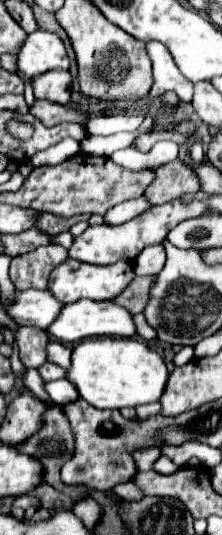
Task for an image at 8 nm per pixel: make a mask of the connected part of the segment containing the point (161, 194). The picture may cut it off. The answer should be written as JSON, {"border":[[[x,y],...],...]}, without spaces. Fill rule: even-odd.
{"border":[[[174,160],[156,168],[156,180],[146,188],[144,198],[150,204],[164,204],[166,200],[180,196],[180,190],[184,188],[198,188],[198,178],[188,164]]]}

